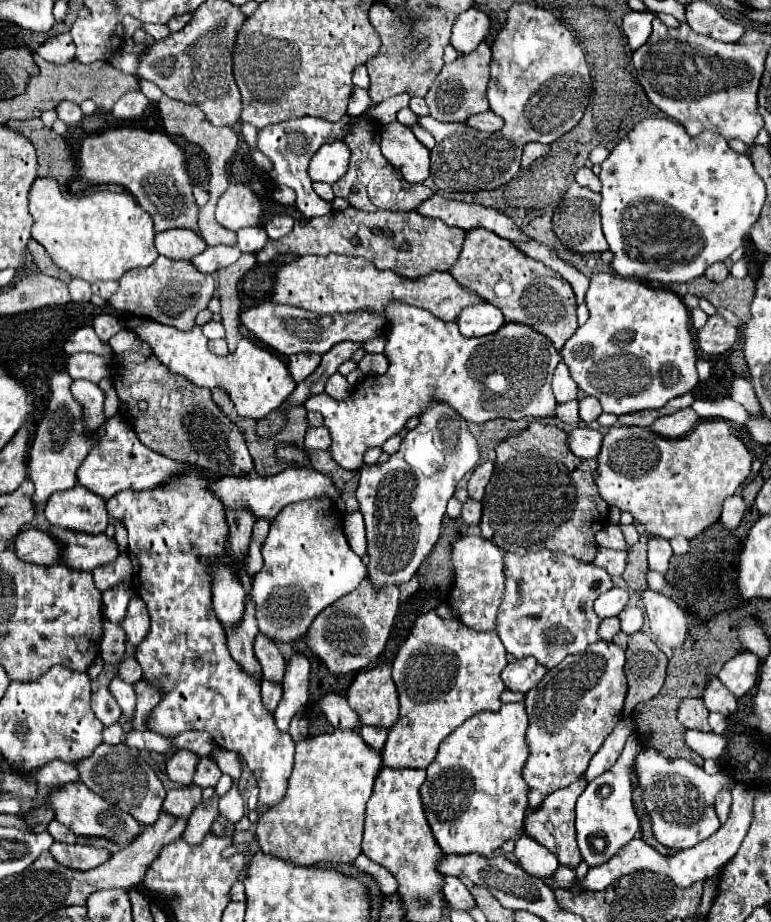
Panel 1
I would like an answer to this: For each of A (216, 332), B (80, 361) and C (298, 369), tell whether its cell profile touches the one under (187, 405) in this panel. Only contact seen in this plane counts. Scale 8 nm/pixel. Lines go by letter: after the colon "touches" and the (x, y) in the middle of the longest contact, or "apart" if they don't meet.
A: apart
B: touches (110, 367)
C: apart

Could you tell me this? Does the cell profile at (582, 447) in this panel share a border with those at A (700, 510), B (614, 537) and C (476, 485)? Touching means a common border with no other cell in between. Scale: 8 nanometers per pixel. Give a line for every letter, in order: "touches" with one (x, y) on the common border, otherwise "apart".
A: touches (601, 444)
B: apart
C: apart

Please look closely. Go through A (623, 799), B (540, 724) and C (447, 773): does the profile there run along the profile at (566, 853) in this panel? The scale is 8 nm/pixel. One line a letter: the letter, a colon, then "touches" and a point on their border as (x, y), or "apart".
A: touches (575, 825)
B: touches (558, 789)
C: touches (523, 822)

